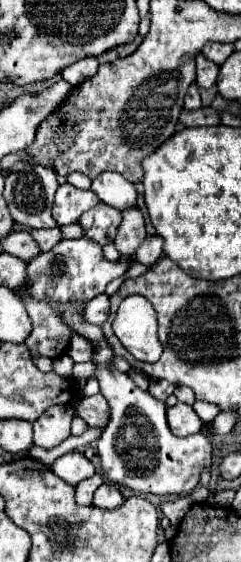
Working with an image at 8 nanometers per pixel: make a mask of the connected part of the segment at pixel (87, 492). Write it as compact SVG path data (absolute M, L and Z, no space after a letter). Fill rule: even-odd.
M95 473L93 477L77 483L77 487L75 487L75 501L77 501L79 505L91 505L93 493L95 493L95 489L97 489L101 483L103 483L103 477L101 477L99 473Z

